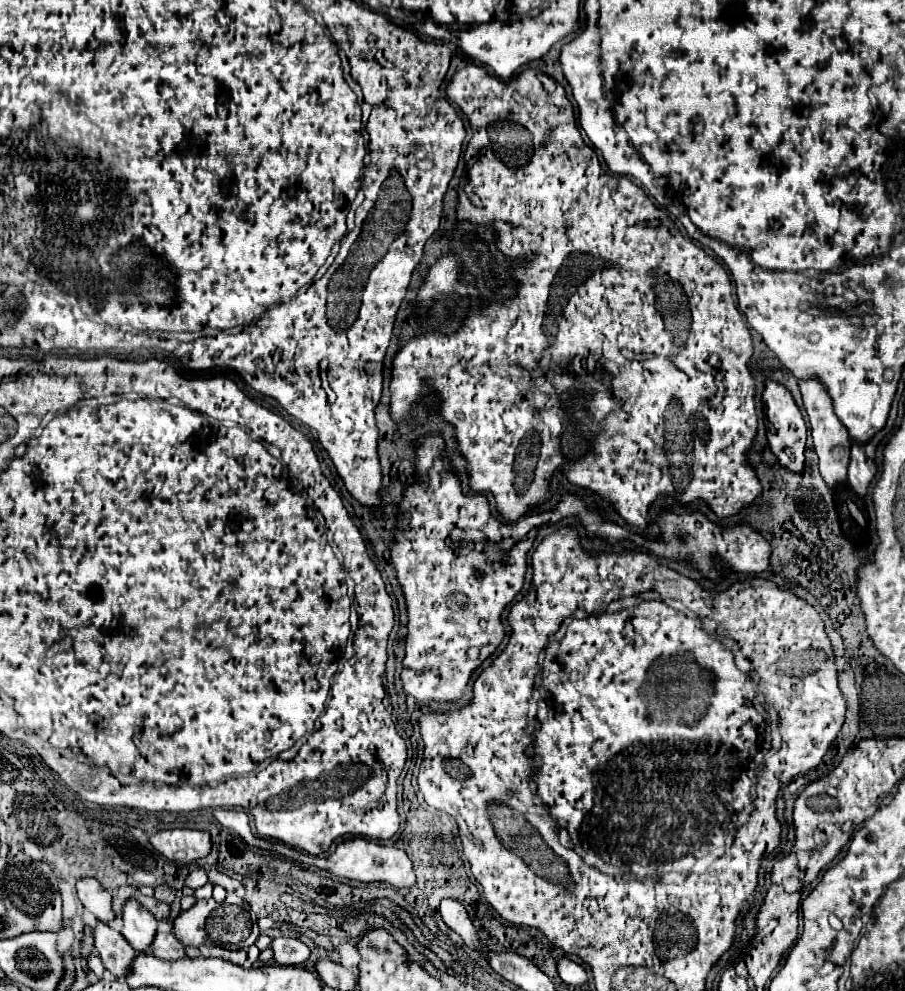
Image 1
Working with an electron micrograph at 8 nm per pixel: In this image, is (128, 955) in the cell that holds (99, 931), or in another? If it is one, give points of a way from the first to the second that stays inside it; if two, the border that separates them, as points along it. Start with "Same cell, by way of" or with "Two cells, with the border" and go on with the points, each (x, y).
Same cell, by way of (104, 940)

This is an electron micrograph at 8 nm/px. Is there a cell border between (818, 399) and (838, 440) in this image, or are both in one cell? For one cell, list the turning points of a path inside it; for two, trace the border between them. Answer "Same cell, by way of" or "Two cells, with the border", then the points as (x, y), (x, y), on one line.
Same cell, by way of (830, 420)

